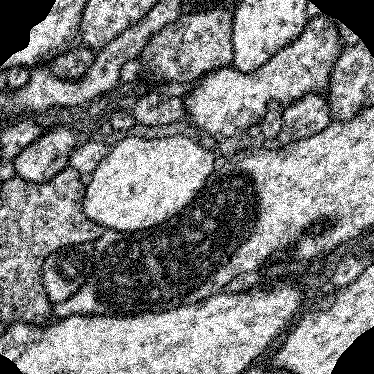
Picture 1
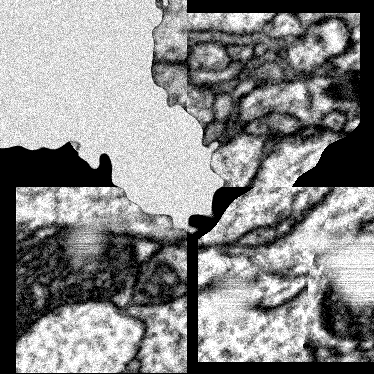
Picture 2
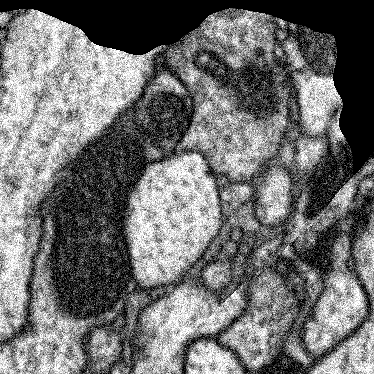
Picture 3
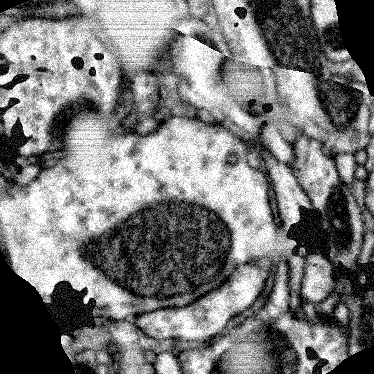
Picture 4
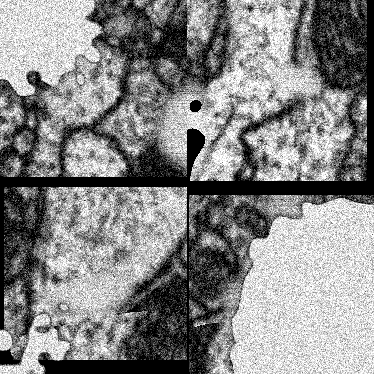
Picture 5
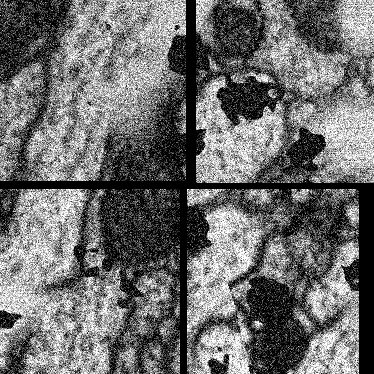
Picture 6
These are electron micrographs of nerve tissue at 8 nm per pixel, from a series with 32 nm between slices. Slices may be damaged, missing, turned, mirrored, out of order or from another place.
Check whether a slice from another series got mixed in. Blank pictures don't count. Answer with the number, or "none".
4

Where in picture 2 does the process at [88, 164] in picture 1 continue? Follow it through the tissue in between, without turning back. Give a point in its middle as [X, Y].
[288, 26]

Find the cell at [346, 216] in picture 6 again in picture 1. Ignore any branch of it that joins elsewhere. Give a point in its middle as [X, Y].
[112, 6]

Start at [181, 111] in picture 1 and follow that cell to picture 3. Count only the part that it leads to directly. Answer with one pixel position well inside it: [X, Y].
[216, 276]

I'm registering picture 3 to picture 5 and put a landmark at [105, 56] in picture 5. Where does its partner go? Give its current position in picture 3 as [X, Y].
[206, 299]

